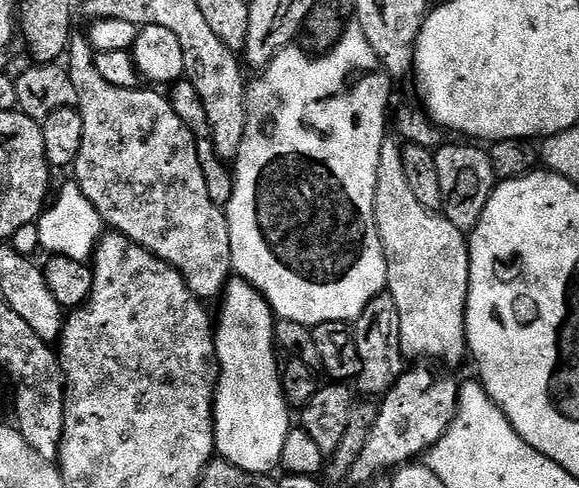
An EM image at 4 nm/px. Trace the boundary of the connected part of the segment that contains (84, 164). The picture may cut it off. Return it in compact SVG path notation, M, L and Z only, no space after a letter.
M74 38L67 52L67 70L77 94L76 108L83 117L83 145L79 145L79 157L71 168L72 178L110 232L127 237L171 265L198 299L216 300L234 274L231 233L224 210L217 207L215 201L211 201L211 193L207 193L207 177L203 177L203 165L199 165L196 139L187 125L179 121L179 113L175 113L164 94L141 95L107 85L107 81L99 77L92 46L81 39Z

